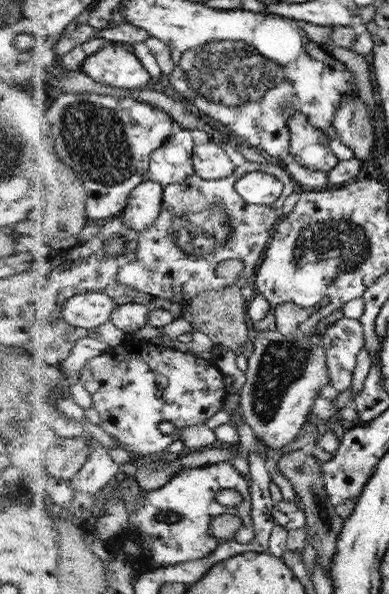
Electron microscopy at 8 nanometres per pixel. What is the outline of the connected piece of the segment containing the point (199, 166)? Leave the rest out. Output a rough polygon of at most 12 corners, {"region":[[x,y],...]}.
{"region":[[214,142],[194,148],[197,177],[224,180],[236,173],[230,153]]}

